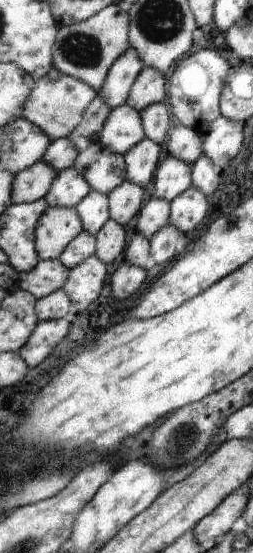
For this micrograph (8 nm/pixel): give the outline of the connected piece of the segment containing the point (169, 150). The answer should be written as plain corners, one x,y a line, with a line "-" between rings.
176,123
167,141
165,153
192,166
202,155
202,142
202,132

